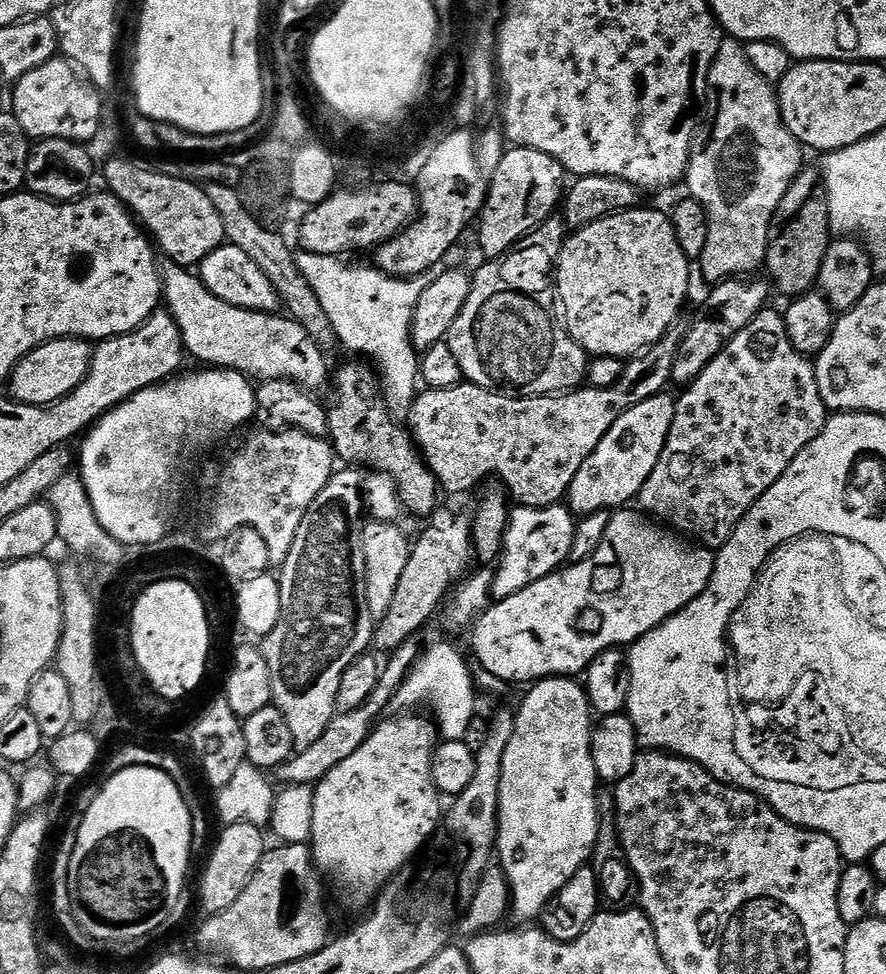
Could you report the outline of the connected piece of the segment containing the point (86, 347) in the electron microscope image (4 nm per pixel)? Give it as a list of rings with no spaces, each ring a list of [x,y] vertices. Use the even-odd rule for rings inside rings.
[[[63,336],[60,340],[51,340],[26,354],[18,362],[10,377],[11,399],[18,404],[38,404],[47,406],[63,400],[84,381],[90,370],[94,348],[87,340],[78,336]]]

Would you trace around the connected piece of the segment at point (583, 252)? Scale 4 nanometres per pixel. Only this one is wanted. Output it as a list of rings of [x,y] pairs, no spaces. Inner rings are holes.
[[[637,206],[626,212],[617,212],[615,216],[607,216],[598,222],[594,222],[585,228],[577,228],[564,241],[562,254],[554,266],[554,283],[558,293],[559,303],[562,305],[562,319],[568,326],[568,333],[574,338],[578,347],[593,357],[597,356],[618,356],[621,358],[632,358],[637,354],[649,349],[653,344],[658,343],[664,335],[677,323],[680,311],[684,308],[684,299],[688,296],[688,283],[692,280],[692,272],[688,269],[690,257],[678,246],[678,238],[674,238],[674,226],[669,213],[655,212],[652,208]]]

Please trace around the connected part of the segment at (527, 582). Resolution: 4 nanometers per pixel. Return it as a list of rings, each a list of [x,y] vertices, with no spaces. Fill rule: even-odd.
[[[563,503],[549,508],[513,507],[504,535],[504,551],[492,572],[492,600],[510,598],[565,567],[572,555],[577,523],[577,517]]]

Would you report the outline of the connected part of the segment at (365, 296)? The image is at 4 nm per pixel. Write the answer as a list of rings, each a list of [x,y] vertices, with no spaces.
[[[301,251],[296,257],[296,265],[302,270],[306,282],[318,294],[318,302],[322,302],[322,310],[330,318],[330,324],[336,331],[339,347],[349,348],[352,354],[360,358],[367,358],[378,369],[382,381],[384,400],[388,404],[388,413],[396,420],[407,421],[412,402],[418,395],[420,379],[420,362],[416,348],[412,345],[412,319],[414,310],[418,306],[418,298],[422,298],[424,288],[434,282],[446,271],[444,264],[430,266],[422,276],[388,276],[375,266],[367,268],[364,264],[347,264],[347,259],[339,256],[319,256],[313,252]]]

